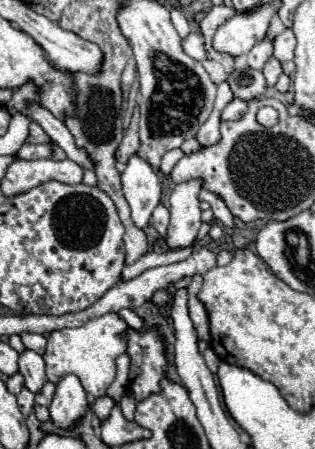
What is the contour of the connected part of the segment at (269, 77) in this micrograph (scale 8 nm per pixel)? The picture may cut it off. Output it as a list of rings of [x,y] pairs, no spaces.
[[[270,58],[270,60],[266,62],[266,66],[264,66],[262,74],[264,74],[264,78],[266,78],[268,86],[274,86],[274,84],[276,84],[276,80],[278,80],[278,76],[282,74],[282,68],[280,68],[280,62],[278,62],[276,58]]]

